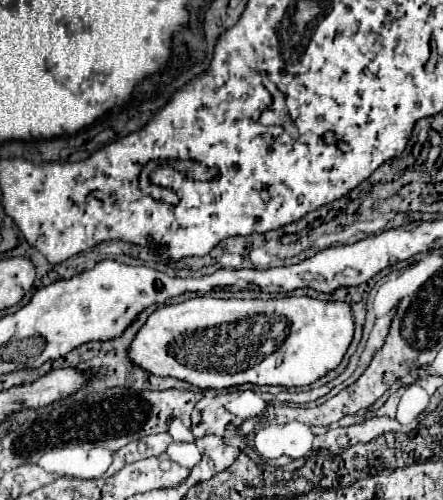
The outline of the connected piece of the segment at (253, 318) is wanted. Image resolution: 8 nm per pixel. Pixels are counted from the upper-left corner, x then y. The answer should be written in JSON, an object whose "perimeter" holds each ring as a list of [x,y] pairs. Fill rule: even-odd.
{"perimeter":[[[195,297],[177,305],[163,305],[149,315],[129,347],[131,361],[161,377],[177,377],[201,389],[229,389],[237,385],[311,385],[331,369],[335,369],[353,339],[353,315],[349,303],[329,303],[311,297],[283,299],[215,299]]]}

